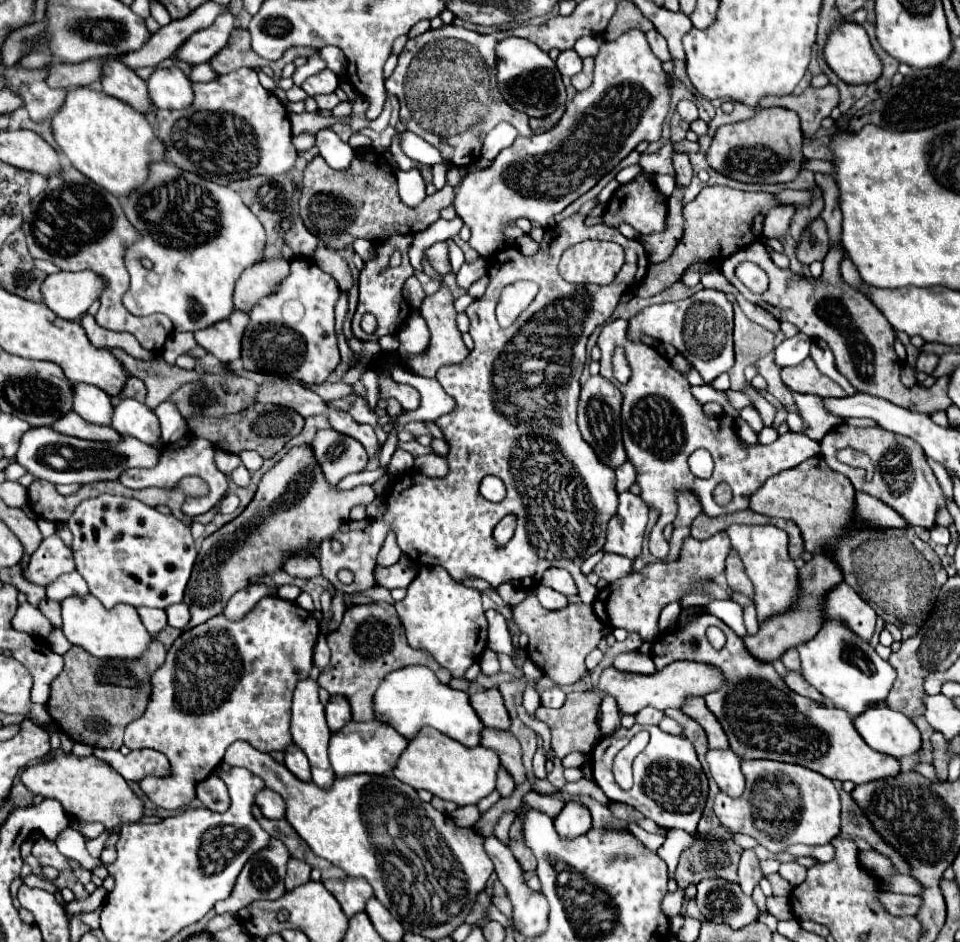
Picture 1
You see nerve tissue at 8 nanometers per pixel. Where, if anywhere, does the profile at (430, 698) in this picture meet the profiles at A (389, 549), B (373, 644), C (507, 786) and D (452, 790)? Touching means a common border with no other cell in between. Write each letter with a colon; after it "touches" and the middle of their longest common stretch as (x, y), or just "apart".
A: apart
B: touches (399, 669)
C: apart
D: touches (446, 735)

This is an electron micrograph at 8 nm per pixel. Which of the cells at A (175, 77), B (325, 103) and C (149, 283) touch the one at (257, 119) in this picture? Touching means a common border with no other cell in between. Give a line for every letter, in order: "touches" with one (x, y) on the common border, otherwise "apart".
A: touches (183, 107)
B: apart
C: touches (193, 173)

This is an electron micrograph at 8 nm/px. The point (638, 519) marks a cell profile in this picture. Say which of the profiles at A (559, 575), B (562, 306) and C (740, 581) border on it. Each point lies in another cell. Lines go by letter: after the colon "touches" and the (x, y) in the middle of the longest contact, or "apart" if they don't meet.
A: apart
B: touches (609, 521)
C: apart

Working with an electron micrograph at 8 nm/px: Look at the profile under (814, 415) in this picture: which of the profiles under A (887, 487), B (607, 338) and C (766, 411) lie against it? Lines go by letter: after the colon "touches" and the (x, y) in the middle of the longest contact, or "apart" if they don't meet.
A: touches (830, 430)
B: touches (811, 437)
C: apart

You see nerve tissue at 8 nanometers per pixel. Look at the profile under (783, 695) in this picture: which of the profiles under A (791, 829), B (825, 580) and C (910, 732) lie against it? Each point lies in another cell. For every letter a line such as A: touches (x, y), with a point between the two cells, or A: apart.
A: touches (791, 763)
B: touches (755, 656)
C: touches (868, 744)

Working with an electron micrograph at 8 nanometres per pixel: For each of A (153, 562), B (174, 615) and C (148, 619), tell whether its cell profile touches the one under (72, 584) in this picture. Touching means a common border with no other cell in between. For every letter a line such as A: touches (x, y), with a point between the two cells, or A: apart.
A: touches (84, 580)
B: apart
C: apart

